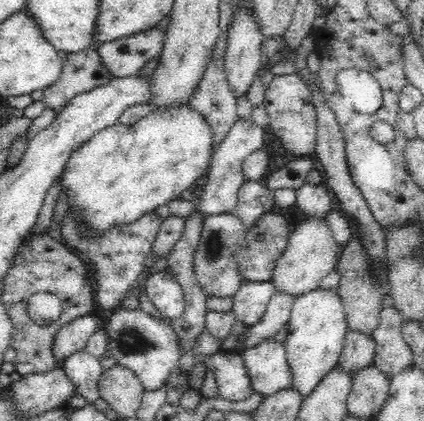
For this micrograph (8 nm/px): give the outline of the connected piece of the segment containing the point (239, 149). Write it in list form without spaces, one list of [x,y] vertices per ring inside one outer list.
[[[237,116],[233,126],[229,128],[227,136],[219,142],[217,148],[214,148],[211,166],[206,175],[207,180],[205,180],[200,196],[195,198],[193,212],[204,217],[211,214],[233,213],[238,202],[238,191],[246,180],[243,175],[243,162],[249,154],[263,147],[264,129],[265,127],[257,125],[251,118]]]

